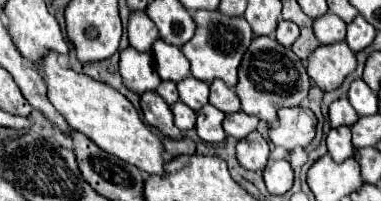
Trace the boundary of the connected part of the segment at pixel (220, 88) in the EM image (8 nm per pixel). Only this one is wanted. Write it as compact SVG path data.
M213 80L211 94L209 94L209 102L215 104L225 114L239 112L241 110L241 104L239 104L239 98L237 98L235 90L229 88L223 80Z

